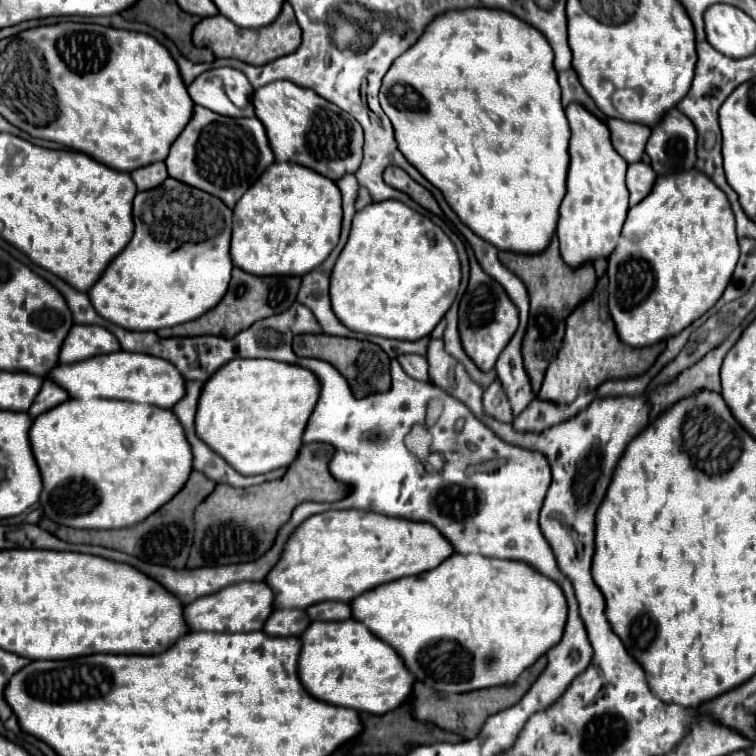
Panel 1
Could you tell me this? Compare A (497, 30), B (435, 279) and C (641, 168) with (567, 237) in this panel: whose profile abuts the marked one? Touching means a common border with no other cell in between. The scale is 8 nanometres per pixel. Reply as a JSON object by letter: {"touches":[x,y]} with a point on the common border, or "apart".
{"A":{"touches":[567,168]},"B":"apart","C":{"touches":[626,185]}}

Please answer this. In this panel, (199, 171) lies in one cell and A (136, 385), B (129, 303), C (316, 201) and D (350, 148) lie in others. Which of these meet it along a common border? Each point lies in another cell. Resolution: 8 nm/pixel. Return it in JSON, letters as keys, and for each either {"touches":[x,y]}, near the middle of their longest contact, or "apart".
{"A":"apart","B":{"touches":[203,190]},"C":{"touches":[252,184]},"D":{"touches":[266,136]}}

